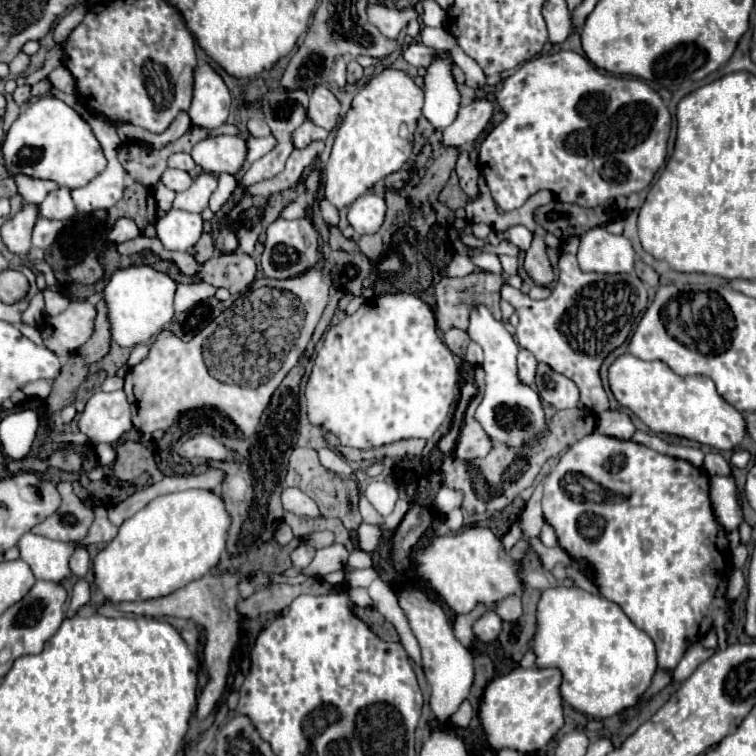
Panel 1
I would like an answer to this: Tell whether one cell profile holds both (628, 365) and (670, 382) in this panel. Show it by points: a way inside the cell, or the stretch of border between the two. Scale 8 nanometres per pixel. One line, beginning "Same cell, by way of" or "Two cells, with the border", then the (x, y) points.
Same cell, by way of (648, 377)

